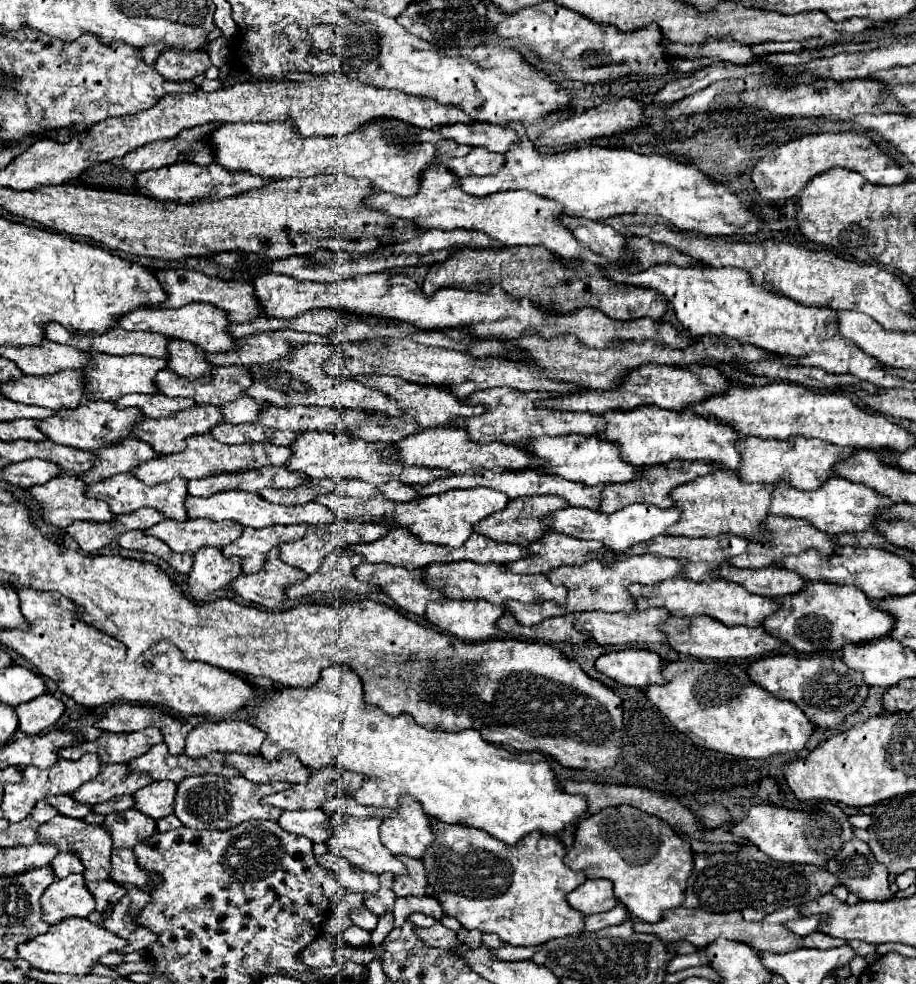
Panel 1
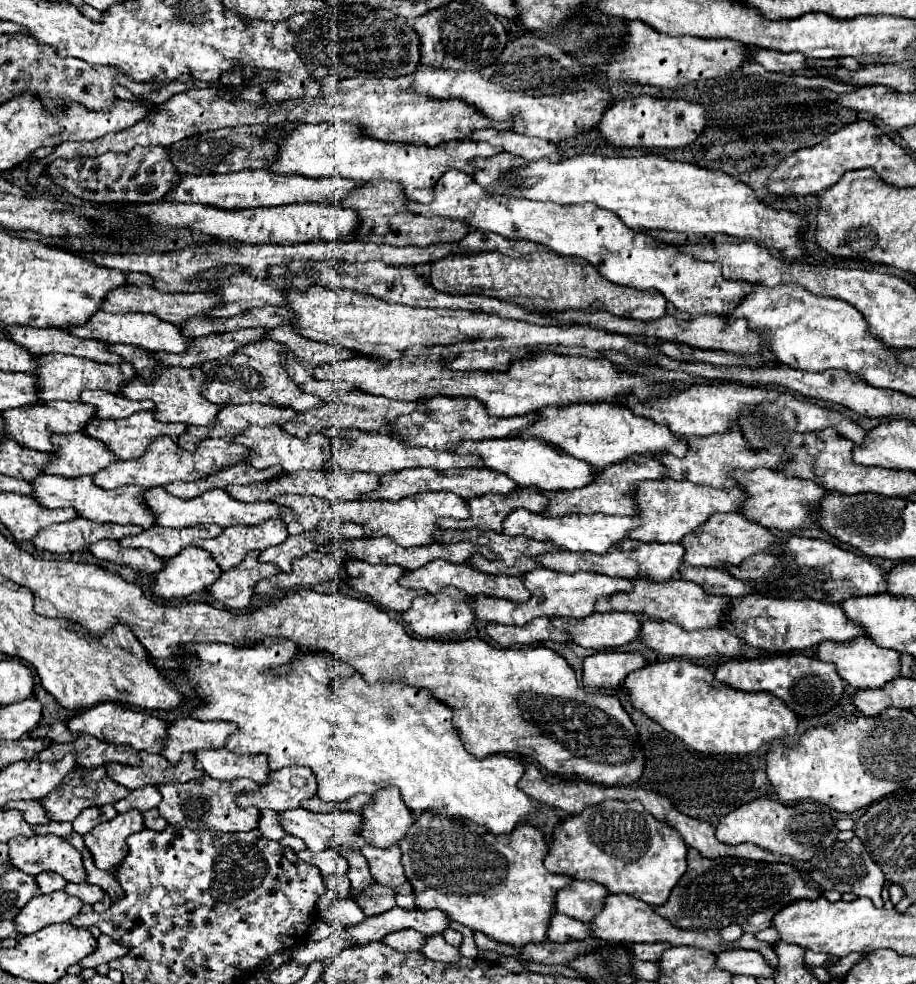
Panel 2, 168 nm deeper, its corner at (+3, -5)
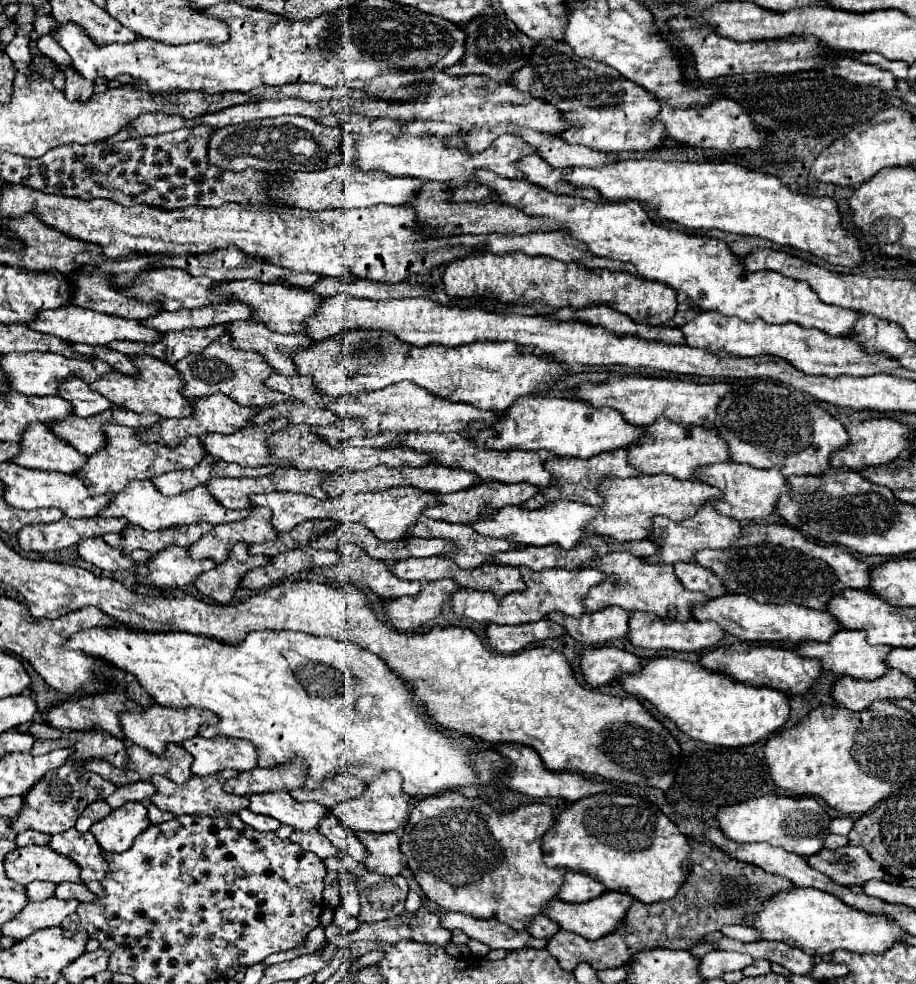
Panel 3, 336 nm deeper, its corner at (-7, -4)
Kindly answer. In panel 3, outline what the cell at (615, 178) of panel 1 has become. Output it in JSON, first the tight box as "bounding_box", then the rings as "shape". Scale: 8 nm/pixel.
{"bounding_box":[567,159,863,267],"shape":[[[629,159],[603,165],[599,169],[573,167],[567,173],[567,183],[573,187],[593,187],[605,201],[637,201],[653,219],[673,221],[687,229],[721,229],[727,233],[755,235],[777,245],[807,251],[833,265],[853,267],[863,261],[859,243],[853,235],[841,229],[839,211],[831,197],[807,197],[789,191],[777,177],[749,171],[735,163],[683,163],[661,159]]]}

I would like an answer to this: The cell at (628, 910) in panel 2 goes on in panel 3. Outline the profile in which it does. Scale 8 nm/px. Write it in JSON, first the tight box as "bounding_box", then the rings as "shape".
{"bounding_box":[543,891,633,939],"shape":[[[605,891],[603,895],[599,895],[587,903],[565,903],[565,901],[555,899],[551,905],[547,905],[547,911],[543,911],[543,915],[553,919],[555,923],[559,923],[565,931],[573,931],[587,939],[599,939],[599,937],[605,937],[605,935],[617,931],[623,925],[631,903],[633,903],[633,899],[627,897],[627,893]]]}

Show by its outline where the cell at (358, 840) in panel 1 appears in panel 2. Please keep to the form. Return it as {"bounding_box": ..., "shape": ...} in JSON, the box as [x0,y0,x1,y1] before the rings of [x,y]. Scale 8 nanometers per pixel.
{"bounding_box":[279,810,367,852],"shape":[[[283,810],[279,812],[279,822],[289,836],[301,838],[305,846],[313,852],[325,850],[329,846],[329,838],[337,836],[341,844],[361,850],[367,842],[359,834],[361,814],[357,812],[309,812],[309,810]]]}

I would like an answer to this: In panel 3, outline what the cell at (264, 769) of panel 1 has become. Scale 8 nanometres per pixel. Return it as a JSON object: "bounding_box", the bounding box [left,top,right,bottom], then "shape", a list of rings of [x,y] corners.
{"bounding_box":[183,737,257,775],"shape":[[[193,737],[183,747],[193,755],[191,771],[195,775],[215,775],[223,769],[251,771],[257,767],[257,749],[249,741]]]}

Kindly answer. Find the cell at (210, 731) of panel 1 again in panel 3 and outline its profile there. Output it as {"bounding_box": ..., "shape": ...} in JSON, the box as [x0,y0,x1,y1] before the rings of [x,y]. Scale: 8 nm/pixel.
{"bounding_box":[121,705,219,755],"shape":[[[153,705],[153,707],[145,707],[143,713],[123,713],[121,717],[123,721],[123,731],[127,733],[127,739],[149,749],[155,755],[163,755],[169,743],[183,743],[191,737],[199,735],[199,727],[209,723],[209,725],[217,725],[219,717],[215,713],[203,711],[203,709],[169,709],[163,705]]]}

